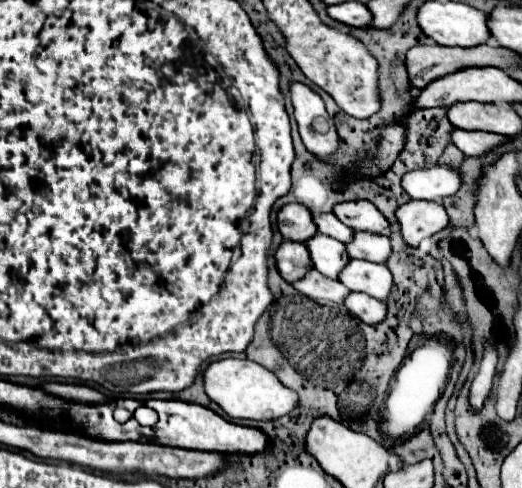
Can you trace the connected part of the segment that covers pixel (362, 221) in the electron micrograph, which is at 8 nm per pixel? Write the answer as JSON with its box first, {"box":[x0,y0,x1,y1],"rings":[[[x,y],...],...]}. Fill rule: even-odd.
{"box":[333,200,391,234],"rings":[[[353,200],[353,202],[341,202],[335,206],[333,212],[345,226],[353,230],[363,230],[371,234],[383,234],[391,228],[389,220],[371,204],[369,200]]]}

